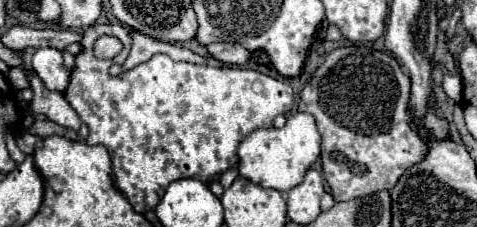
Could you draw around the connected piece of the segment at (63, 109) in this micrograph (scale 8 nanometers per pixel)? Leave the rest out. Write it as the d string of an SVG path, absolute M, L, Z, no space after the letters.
M35 72L27 74L27 80L29 80L29 86L33 90L33 100L31 100L27 110L33 116L43 114L43 116L47 116L47 120L77 132L79 126L81 126L81 120L79 120L77 112L69 106L69 102L63 98L63 94L47 90L45 84L41 82L41 78Z

